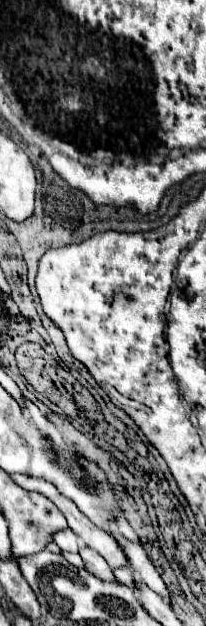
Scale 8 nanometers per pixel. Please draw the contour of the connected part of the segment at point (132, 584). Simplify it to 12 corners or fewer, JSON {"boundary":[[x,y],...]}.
{"boundary":[[132,568],[114,570],[120,584],[136,592],[136,580]]}

